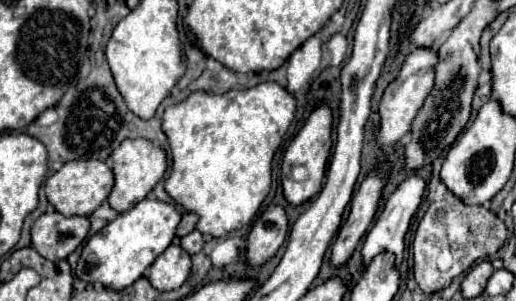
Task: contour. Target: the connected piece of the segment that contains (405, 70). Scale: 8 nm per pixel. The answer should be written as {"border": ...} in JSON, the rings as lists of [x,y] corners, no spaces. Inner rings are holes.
{"border":[[[433,47],[415,49],[411,55],[407,55],[397,79],[393,83],[389,83],[389,87],[385,89],[383,99],[379,103],[381,131],[379,131],[377,141],[381,145],[395,145],[411,131],[411,121],[417,117],[417,113],[423,107],[423,101],[429,97],[433,85],[435,85],[435,49]]]}

